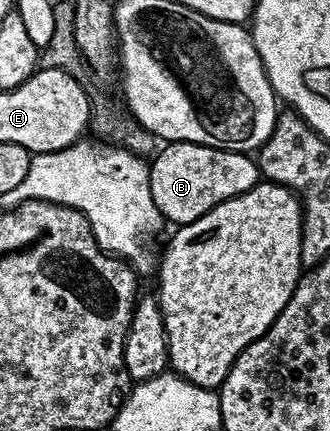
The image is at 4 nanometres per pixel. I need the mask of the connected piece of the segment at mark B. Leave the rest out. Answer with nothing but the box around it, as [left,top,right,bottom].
[149,142,259,226]

